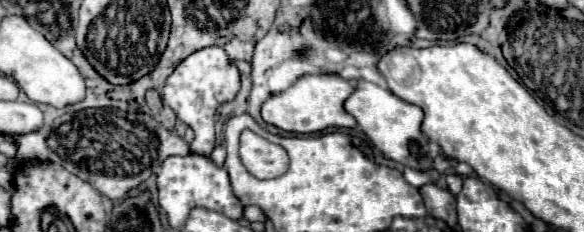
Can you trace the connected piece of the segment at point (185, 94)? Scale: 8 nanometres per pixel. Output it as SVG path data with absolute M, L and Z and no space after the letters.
M209 46L187 56L169 74L163 86L163 102L177 114L181 122L193 128L195 140L191 142L191 152L199 156L209 156L215 146L215 112L219 106L231 102L241 88L241 76L233 60L221 46Z

